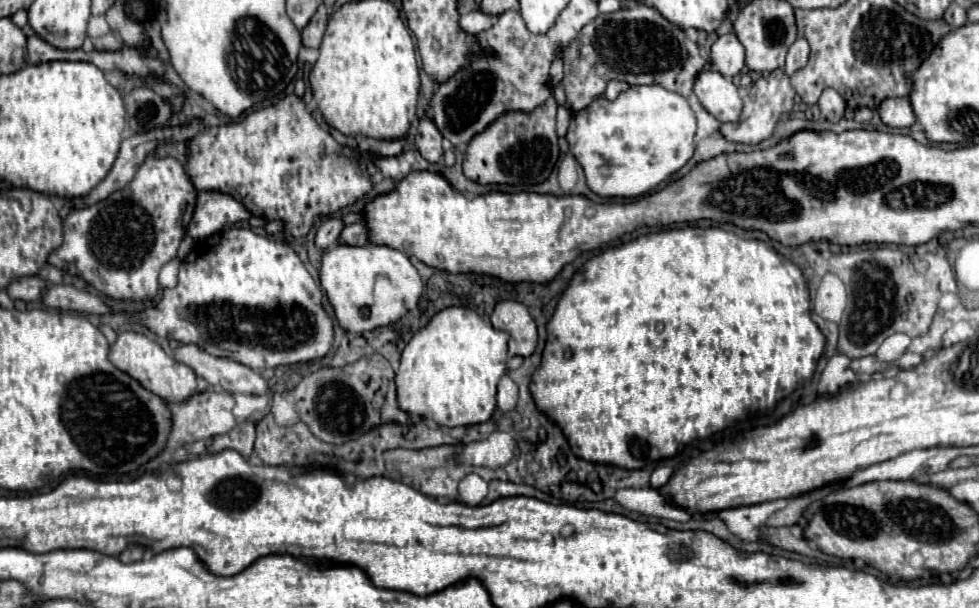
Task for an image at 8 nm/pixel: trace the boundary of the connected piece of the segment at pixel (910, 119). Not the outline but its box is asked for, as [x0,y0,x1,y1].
[879,97,917,129]

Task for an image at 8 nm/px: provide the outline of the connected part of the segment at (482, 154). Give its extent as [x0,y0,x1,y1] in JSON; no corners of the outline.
[463,97,559,185]

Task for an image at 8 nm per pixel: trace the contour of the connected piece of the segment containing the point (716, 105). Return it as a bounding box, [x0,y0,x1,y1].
[693,71,743,123]

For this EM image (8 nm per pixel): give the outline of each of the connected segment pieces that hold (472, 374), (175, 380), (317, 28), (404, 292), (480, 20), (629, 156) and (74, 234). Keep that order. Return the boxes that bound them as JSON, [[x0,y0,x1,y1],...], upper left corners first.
[[395,307,507,427],[109,331,197,403],[301,5,327,49],[319,243,423,333],[459,11,495,35],[569,85,697,197],[49,155,197,301]]

